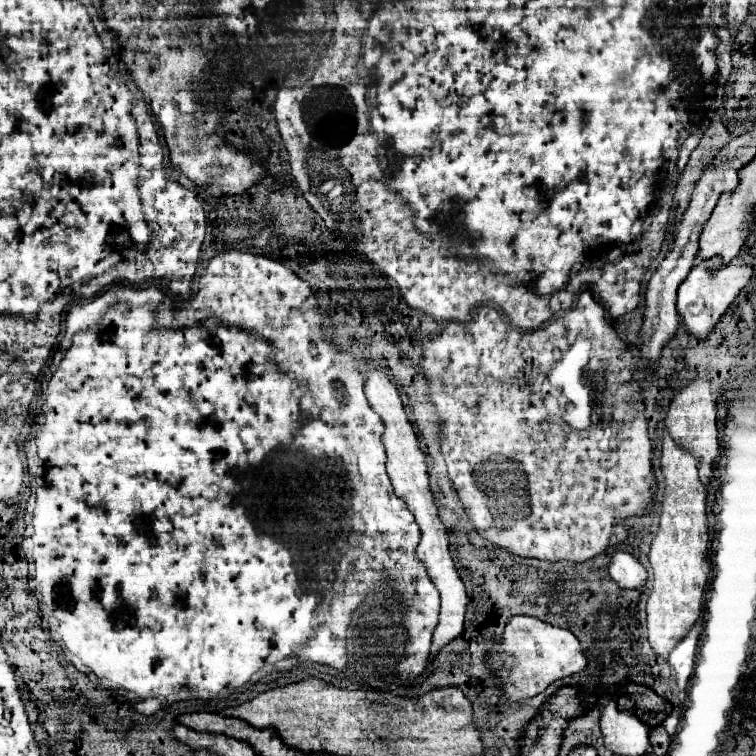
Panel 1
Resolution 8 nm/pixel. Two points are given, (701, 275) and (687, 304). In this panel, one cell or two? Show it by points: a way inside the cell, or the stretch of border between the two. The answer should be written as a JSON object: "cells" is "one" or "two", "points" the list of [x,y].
{"cells":"one","points":[[694,287]]}

